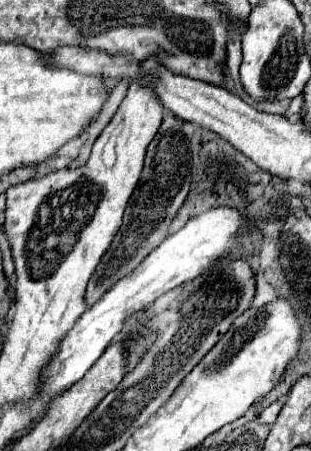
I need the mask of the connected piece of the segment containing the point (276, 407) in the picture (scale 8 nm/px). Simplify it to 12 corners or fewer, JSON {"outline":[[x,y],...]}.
{"outline":[[283,401],[271,403],[261,411],[259,423],[273,425]]}

